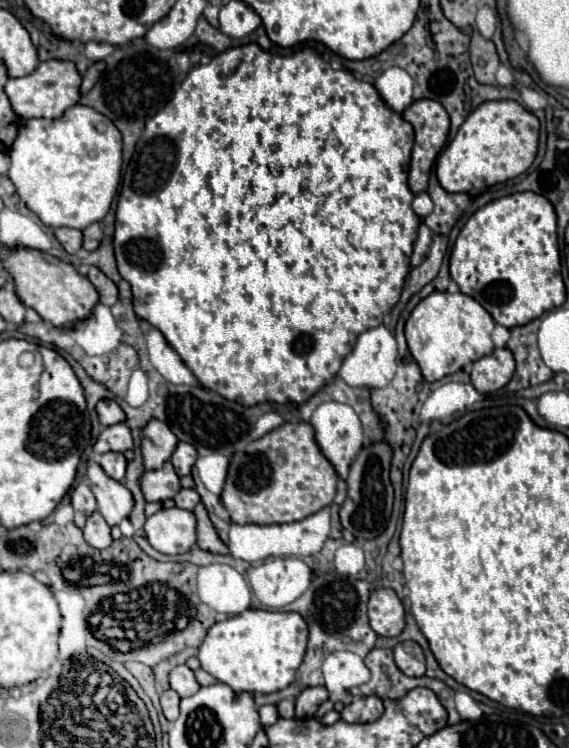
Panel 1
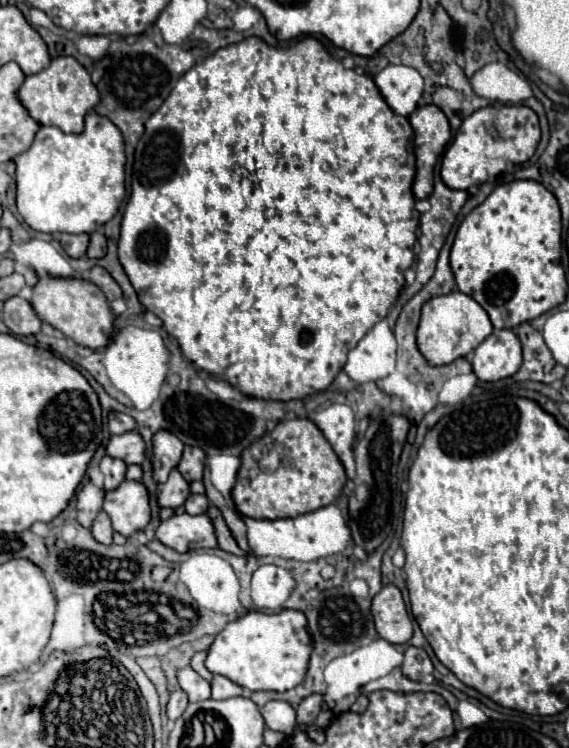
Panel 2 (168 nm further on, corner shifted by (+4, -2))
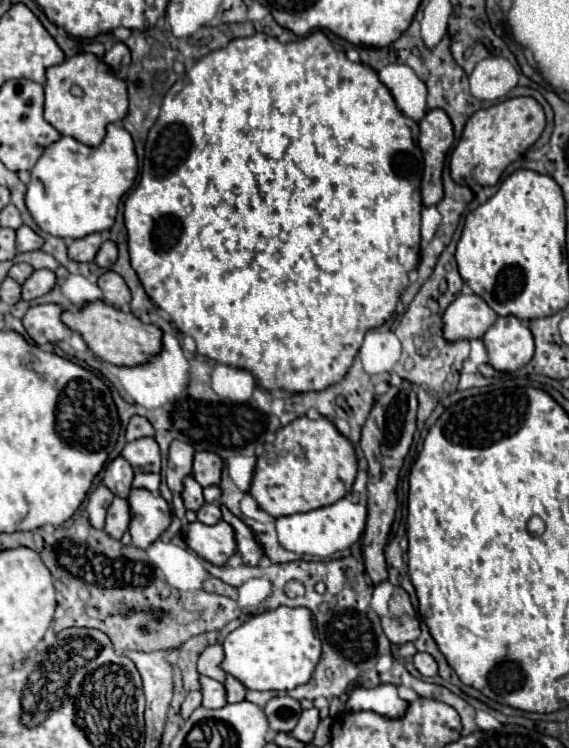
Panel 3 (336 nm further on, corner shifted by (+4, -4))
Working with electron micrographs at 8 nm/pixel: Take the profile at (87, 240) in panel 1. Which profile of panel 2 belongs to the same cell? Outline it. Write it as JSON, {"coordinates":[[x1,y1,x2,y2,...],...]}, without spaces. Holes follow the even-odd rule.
{"coordinates":[[95,231,91,235,91,243,89,243,89,249,87,249,87,257,91,259,101,259,107,251,107,239,101,231]]}

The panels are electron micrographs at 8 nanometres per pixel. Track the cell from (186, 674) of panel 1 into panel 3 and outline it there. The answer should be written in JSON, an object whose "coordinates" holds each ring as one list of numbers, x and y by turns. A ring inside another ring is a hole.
{"coordinates":[[199,677,201,683,201,695,203,695,203,707,211,707,211,709,219,709,227,703,225,699,225,687,219,681,213,681,209,677]]}

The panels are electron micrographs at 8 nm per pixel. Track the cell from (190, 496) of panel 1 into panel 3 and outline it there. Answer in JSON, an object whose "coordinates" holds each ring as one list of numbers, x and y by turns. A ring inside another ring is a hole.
{"coordinates":[[205,503,205,505,201,505,201,509,197,511,197,519,199,519,201,523,213,525,215,521,221,519,221,511,219,511,219,507,213,505,213,503]]}

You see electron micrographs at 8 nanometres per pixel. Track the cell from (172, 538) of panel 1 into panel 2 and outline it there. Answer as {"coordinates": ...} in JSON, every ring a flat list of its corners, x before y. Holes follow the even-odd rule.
{"coordinates":[[173,515,159,525,157,539,179,553,217,547,215,527,207,515]]}

